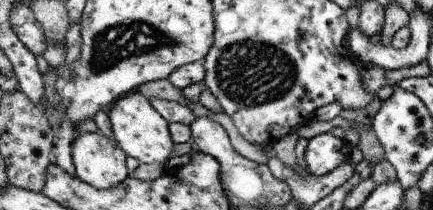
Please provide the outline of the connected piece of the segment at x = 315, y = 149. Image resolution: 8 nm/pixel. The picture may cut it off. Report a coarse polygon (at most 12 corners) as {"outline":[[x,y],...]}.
{"outline":[[334,134],[308,140],[306,169],[325,176],[350,161],[353,145]]}

